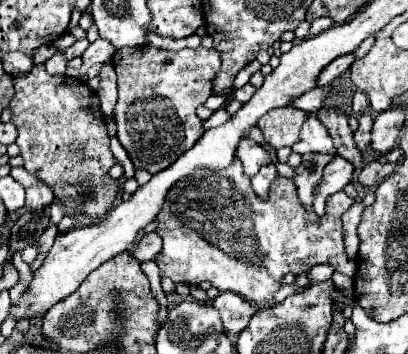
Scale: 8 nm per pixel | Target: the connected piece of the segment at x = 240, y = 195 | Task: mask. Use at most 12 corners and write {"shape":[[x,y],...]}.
{"shape":[[238,159],[198,171],[158,215],[174,283],[260,309],[282,277],[348,277],[343,190],[318,217],[290,179],[260,201]]}

